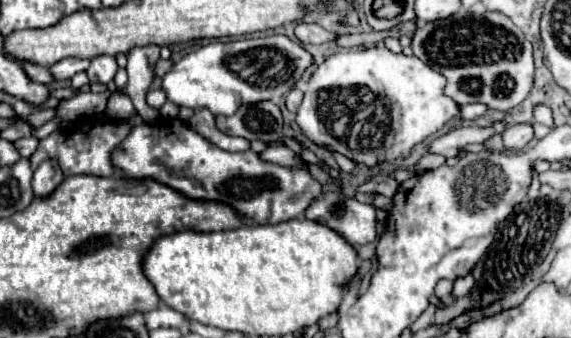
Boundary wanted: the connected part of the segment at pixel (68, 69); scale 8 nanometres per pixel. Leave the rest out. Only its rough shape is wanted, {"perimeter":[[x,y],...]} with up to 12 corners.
{"perimeter":[[61,59],[51,65],[55,79],[65,81],[87,71],[89,59]]}

